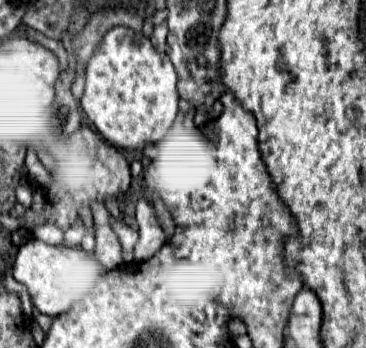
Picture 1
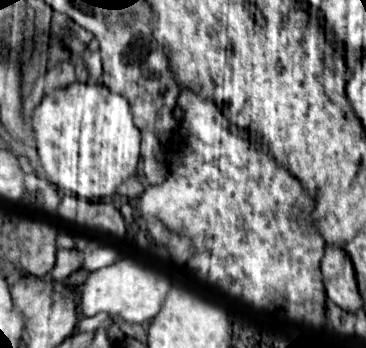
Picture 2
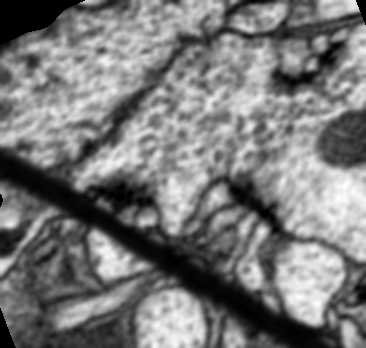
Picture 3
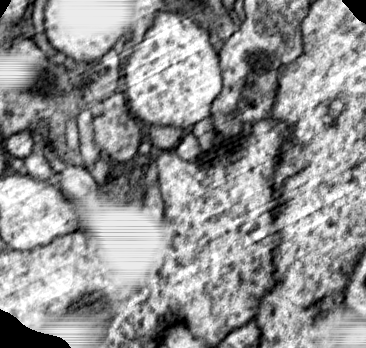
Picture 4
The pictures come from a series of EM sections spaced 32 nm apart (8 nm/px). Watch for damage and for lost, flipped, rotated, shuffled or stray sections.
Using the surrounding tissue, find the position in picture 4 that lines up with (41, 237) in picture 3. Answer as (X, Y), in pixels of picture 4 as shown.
(239, 3)

